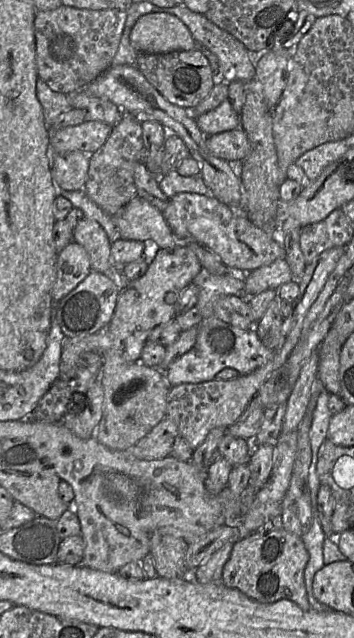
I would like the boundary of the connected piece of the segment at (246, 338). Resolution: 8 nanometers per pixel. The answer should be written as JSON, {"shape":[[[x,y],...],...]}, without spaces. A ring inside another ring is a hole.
{"shape":[[[211,316],[204,318],[198,326],[193,348],[171,363],[164,371],[164,376],[173,387],[183,383],[212,381],[225,368],[233,368],[239,375],[247,375],[272,360],[275,352],[264,346],[254,328],[242,329]]]}

